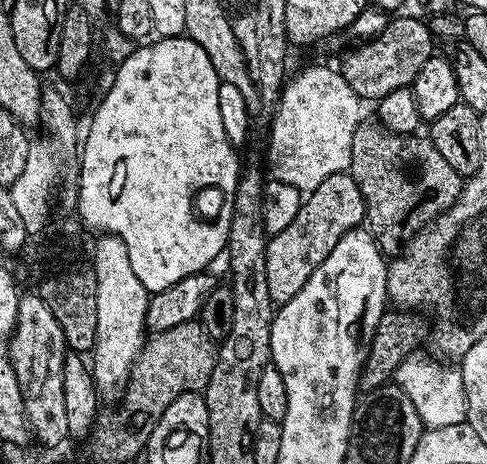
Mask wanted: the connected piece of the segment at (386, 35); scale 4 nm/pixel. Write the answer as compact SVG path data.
M398 16L388 19L387 25L378 34L356 43L359 45L343 56L341 71L345 82L349 82L364 101L378 102L385 94L393 94L393 90L410 88L417 78L417 70L421 70L433 54L433 37L428 21L418 20L415 16Z

